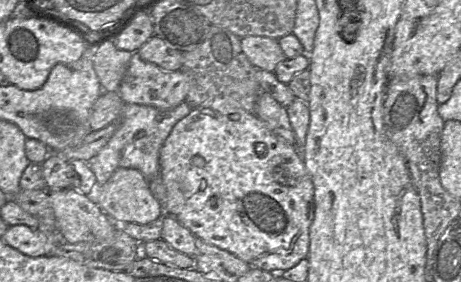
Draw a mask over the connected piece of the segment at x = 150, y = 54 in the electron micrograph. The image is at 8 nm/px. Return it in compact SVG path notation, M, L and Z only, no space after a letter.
M157 36L150 37L136 52L146 62L166 71L177 71L183 65L183 53Z

